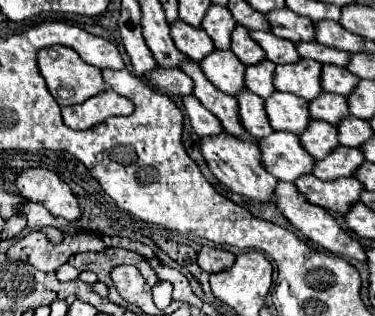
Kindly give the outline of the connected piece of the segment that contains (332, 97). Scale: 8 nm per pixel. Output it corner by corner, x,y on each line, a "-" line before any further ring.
326,92
320,98
310,102
310,116
336,126
338,122
342,122
344,118
350,116
348,102
346,102
344,96
336,96
336,94

